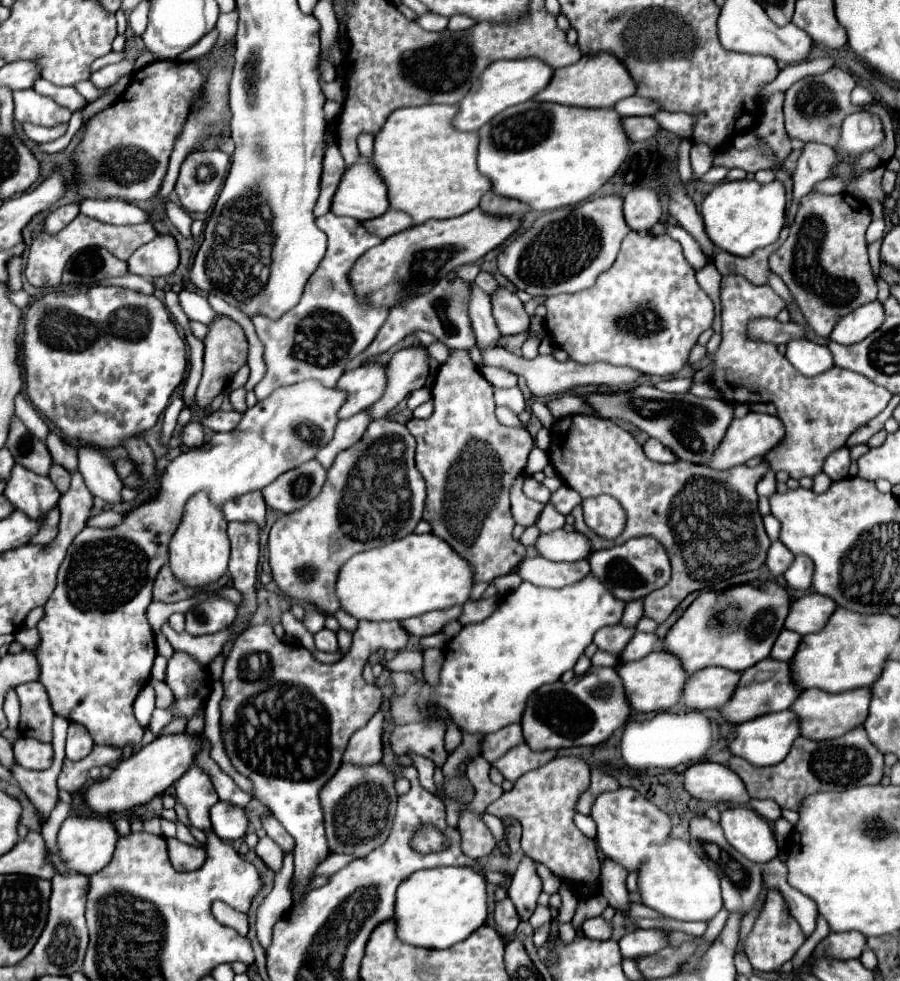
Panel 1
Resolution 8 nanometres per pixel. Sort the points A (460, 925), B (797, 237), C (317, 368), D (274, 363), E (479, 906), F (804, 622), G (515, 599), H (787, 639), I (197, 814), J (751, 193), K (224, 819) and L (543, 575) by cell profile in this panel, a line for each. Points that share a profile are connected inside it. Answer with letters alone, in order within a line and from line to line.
A E
B
C D
F
G
H
I
J
K
L

